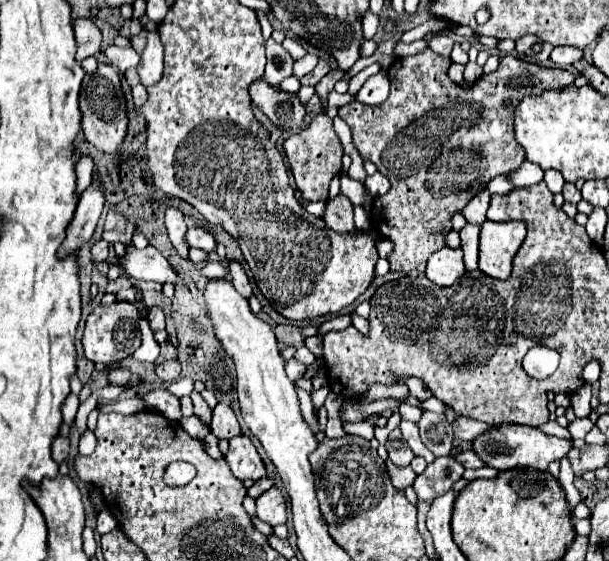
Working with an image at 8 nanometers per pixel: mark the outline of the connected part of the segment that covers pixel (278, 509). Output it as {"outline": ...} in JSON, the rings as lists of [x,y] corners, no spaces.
{"outline":[[[271,487],[269,491],[261,493],[255,499],[257,505],[257,517],[265,523],[269,523],[271,527],[285,523],[287,521],[287,507],[285,507],[285,499],[281,495],[281,491],[277,487]]]}

